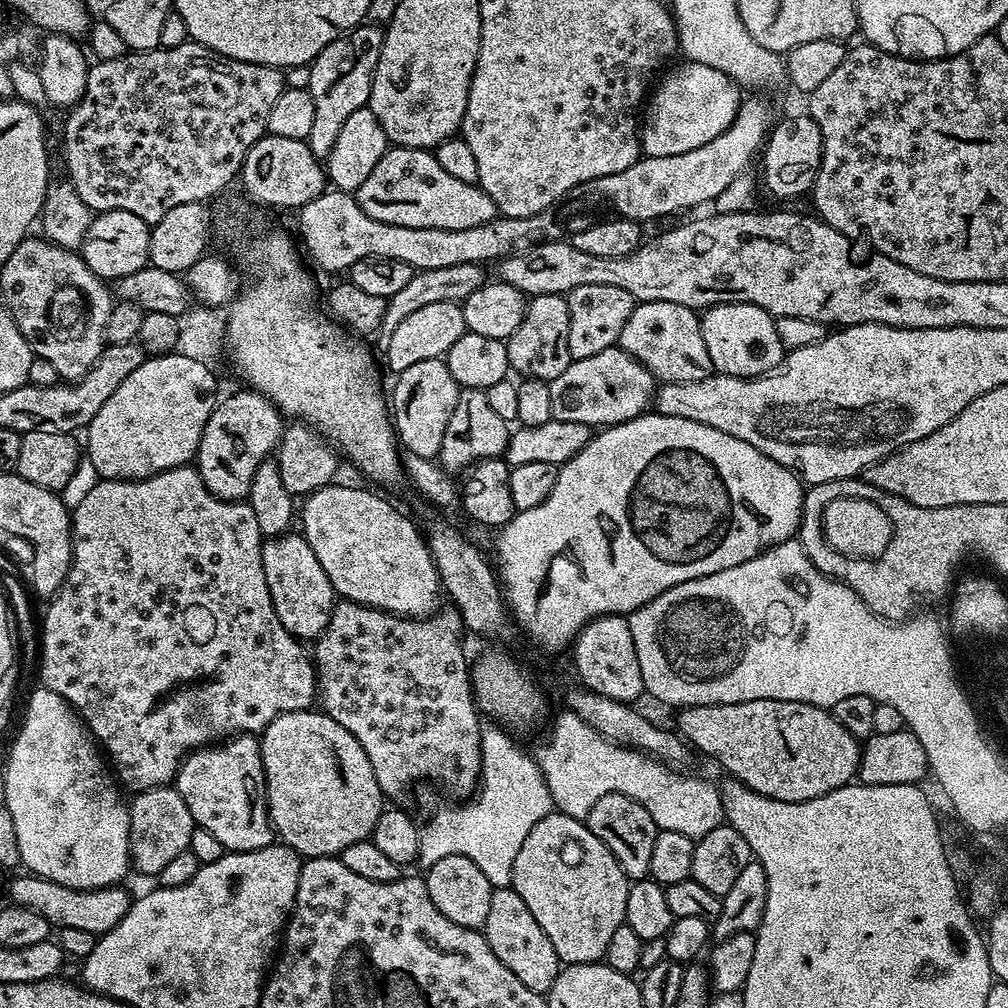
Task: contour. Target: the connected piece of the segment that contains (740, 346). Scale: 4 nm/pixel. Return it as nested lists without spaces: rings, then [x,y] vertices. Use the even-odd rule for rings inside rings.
[[[715,304],[712,308],[703,309],[700,316],[702,342],[706,342],[706,351],[710,353],[713,369],[721,376],[763,376],[765,372],[774,372],[784,361],[786,350],[782,338],[778,338],[775,319],[762,306],[753,304]]]

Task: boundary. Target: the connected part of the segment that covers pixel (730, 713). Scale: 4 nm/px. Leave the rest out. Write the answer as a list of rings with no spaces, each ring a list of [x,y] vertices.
[[[755,700],[690,706],[679,709],[675,714],[675,731],[697,753],[700,751],[702,755],[717,760],[731,779],[741,780],[746,787],[771,800],[806,802],[810,798],[830,794],[830,790],[853,783],[860,770],[861,741],[855,740],[850,730],[846,730],[846,726],[842,726],[842,722],[838,722],[827,708],[789,700]]]

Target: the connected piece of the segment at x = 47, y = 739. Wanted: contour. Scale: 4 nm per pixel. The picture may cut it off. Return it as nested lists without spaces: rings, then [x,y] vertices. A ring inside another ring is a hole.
[[[36,686],[4,772],[2,804],[14,818],[20,864],[28,867],[29,873],[74,890],[119,885],[130,872],[130,814],[123,795],[75,708],[54,690]]]

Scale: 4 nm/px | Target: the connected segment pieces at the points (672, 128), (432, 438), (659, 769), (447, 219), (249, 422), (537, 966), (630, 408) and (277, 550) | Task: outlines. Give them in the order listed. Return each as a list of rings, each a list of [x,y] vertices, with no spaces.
[[[691,62],[681,63],[681,68],[676,68],[660,85],[657,83],[656,97],[652,100],[652,112],[643,113],[642,116],[642,127],[639,129],[640,134],[640,151],[645,156],[653,156],[654,158],[670,158],[674,154],[686,154],[686,150],[694,150],[698,146],[706,146],[706,142],[714,142],[714,138],[718,138],[718,134],[722,134],[727,130],[730,125],[734,122],[734,118],[738,114],[740,109],[740,102],[742,99],[742,88],[741,85],[737,84],[736,81],[731,80],[726,74],[722,74],[722,70],[714,70],[714,66],[702,66],[701,64],[694,64]]]
[[[443,359],[414,362],[414,366],[406,366],[395,377],[396,385],[390,388],[390,415],[396,425],[399,443],[407,452],[418,454],[421,458],[435,461],[442,450],[442,437],[446,434],[446,426],[450,422],[450,414],[454,414],[454,406],[458,406],[460,383],[450,374],[447,363]]]
[[[561,710],[557,714],[556,721],[548,732],[548,741],[545,742],[544,749],[538,752],[538,763],[550,790],[553,809],[575,820],[587,821],[598,798],[603,798],[606,794],[626,794],[626,798],[634,798],[634,802],[646,806],[650,818],[654,818],[657,829],[661,832],[674,830],[674,834],[686,834],[686,838],[698,841],[710,834],[710,830],[725,823],[720,789],[715,783],[712,785],[710,781],[699,780],[696,776],[684,776],[688,774],[661,764],[653,756],[610,742],[605,736],[598,734],[594,726],[578,718],[578,714],[567,710]]]
[[[389,147],[388,151],[378,158],[378,166],[366,182],[355,192],[358,206],[376,218],[378,222],[390,222],[394,226],[422,226],[438,230],[467,230],[470,226],[482,226],[486,222],[497,219],[498,213],[490,194],[480,189],[480,185],[462,182],[454,178],[448,171],[438,166],[438,158],[427,148],[397,148]]]
[[[243,391],[217,403],[206,422],[194,459],[206,490],[219,500],[243,501],[247,497],[250,482],[254,482],[254,470],[277,451],[286,427],[280,411],[261,392]]]
[[[510,886],[493,891],[482,931],[498,962],[502,962],[502,966],[506,966],[506,970],[510,970],[510,974],[514,974],[514,978],[522,982],[522,986],[541,994],[549,992],[554,986],[554,978],[558,978],[562,961],[558,958],[554,945],[550,943],[550,938],[546,938],[546,930],[538,926],[526,902],[522,902],[522,898],[518,898],[518,894]]]
[[[613,346],[590,358],[573,360],[558,378],[548,381],[552,419],[589,426],[621,424],[649,411],[657,387],[657,377],[642,362],[626,354],[623,348]]]
[[[302,534],[292,535],[273,536],[263,541],[262,571],[266,573],[266,587],[270,590],[270,602],[274,606],[274,614],[278,614],[278,622],[282,622],[284,629],[297,640],[315,642],[320,639],[330,622],[332,607],[338,603],[338,595],[330,584],[330,578],[322,570],[322,565],[311,550],[306,537]]]

